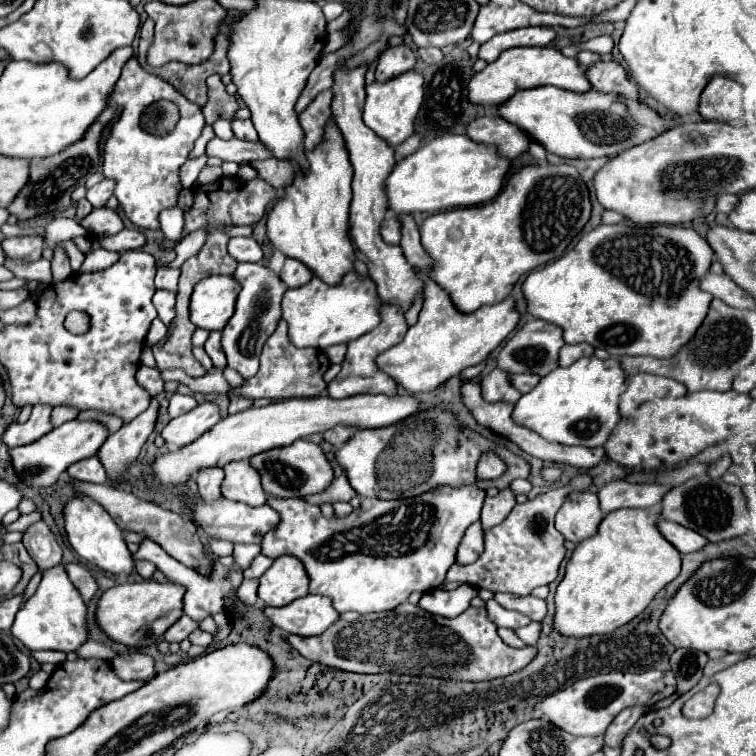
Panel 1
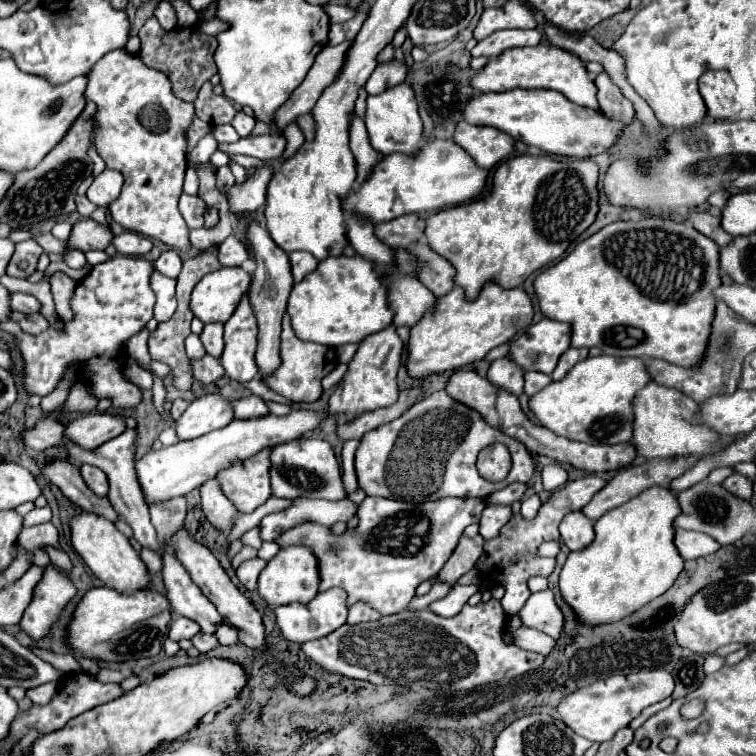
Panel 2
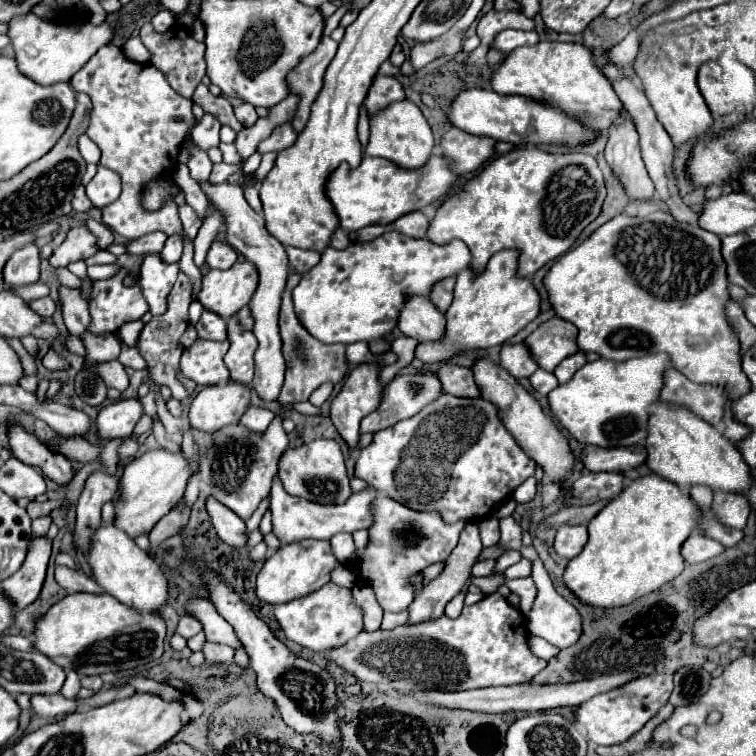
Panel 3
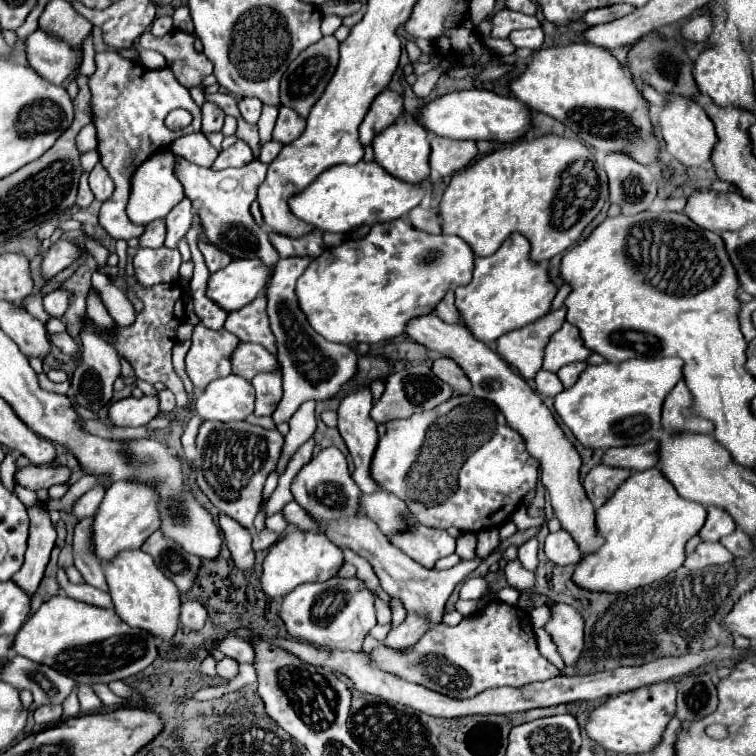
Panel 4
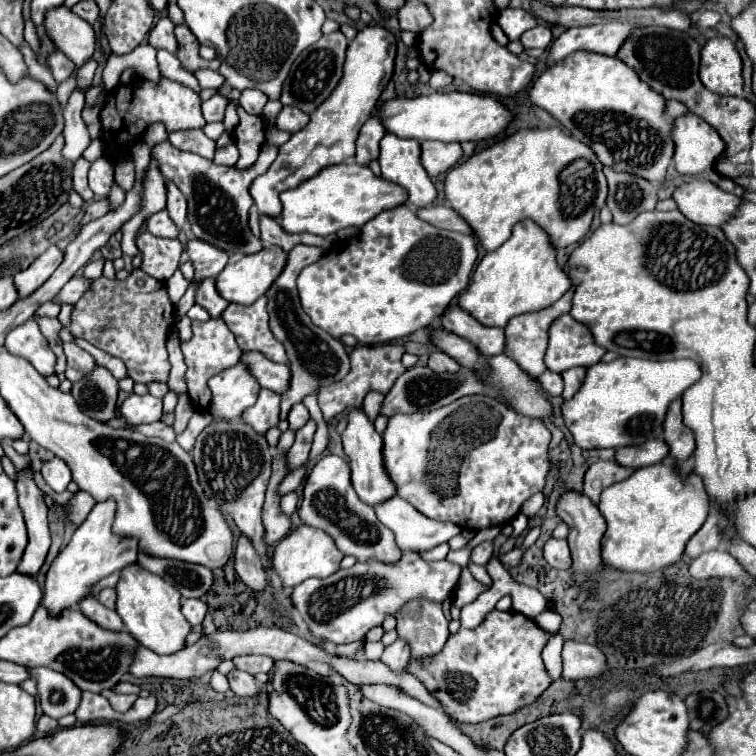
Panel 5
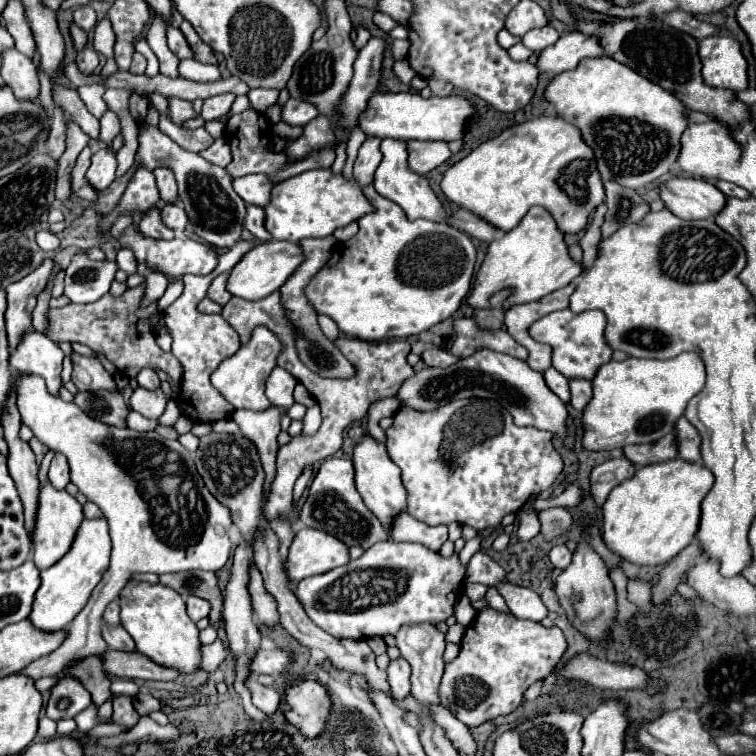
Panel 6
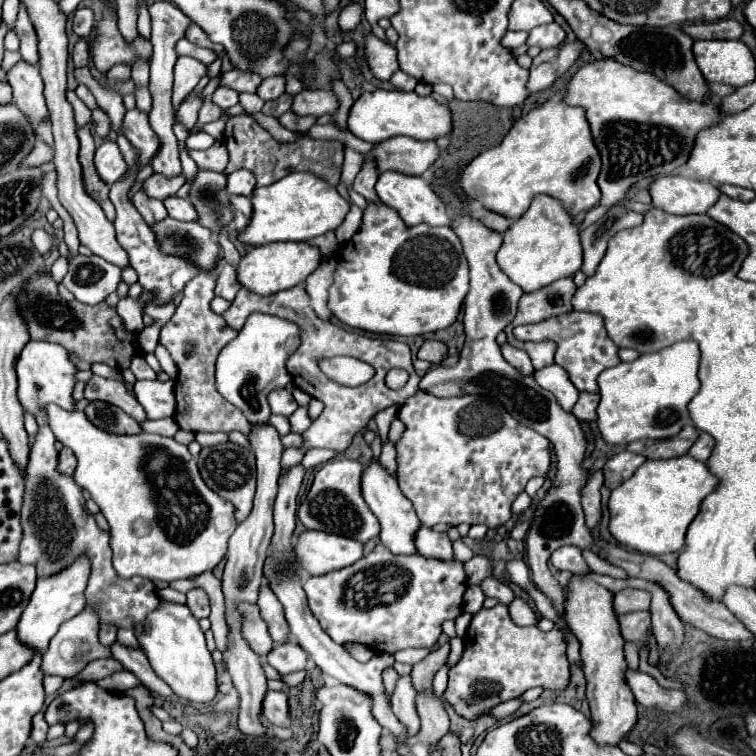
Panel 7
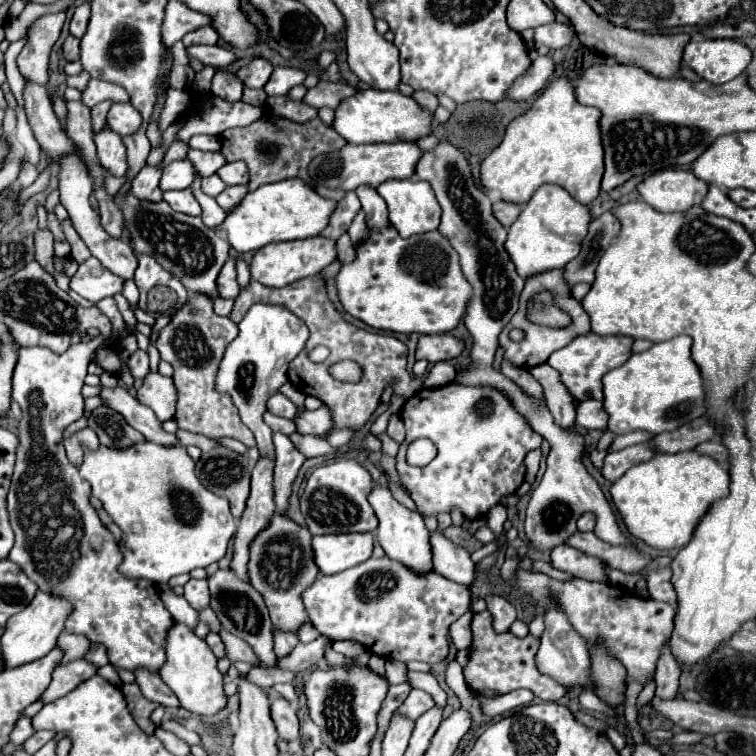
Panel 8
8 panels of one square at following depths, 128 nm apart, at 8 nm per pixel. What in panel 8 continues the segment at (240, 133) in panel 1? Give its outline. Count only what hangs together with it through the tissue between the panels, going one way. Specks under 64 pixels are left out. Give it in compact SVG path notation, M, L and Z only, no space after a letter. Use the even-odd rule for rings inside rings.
M276 66L270 80L264 86L264 92L268 96L282 96L288 94L292 86L302 84L306 78L306 72L302 68L294 68L294 66Z

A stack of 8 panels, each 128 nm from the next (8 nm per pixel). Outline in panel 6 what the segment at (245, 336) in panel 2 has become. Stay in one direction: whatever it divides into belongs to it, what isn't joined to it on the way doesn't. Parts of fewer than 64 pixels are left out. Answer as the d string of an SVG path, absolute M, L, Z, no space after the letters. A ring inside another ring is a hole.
M276 368L272 372L272 376L266 380L266 398L276 408L286 412L294 404L292 392L294 392L296 384L298 384L298 380L290 372L286 372L284 368Z

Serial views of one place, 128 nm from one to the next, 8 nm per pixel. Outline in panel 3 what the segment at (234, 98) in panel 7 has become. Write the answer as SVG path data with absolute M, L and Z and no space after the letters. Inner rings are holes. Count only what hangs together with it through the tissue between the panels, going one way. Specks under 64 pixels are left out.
M204 114L200 118L200 122L194 126L192 130L192 138L196 140L196 144L200 144L200 148L212 148L220 144L220 122L216 122L214 114Z

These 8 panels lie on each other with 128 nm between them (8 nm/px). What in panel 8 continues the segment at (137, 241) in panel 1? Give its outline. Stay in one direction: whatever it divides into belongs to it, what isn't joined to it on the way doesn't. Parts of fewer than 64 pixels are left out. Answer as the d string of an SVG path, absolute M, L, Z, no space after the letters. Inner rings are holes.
M184 188L184 190L166 190L164 192L164 200L182 214L190 214L190 216L200 216L202 208L198 204L198 200L194 198L192 188Z

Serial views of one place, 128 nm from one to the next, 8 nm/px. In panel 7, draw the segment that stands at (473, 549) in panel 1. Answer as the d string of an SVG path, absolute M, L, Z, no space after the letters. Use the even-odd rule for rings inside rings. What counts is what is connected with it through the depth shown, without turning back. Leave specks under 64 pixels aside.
M400 676L396 690L392 694L392 712L404 724L408 738L420 732L420 716L416 712L416 692L412 688L410 676Z

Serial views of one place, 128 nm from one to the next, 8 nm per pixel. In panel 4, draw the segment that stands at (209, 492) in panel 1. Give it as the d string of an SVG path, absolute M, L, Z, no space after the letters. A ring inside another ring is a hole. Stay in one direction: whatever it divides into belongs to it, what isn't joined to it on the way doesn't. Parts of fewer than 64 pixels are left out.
M220 514L218 526L224 534L226 546L232 552L232 560L236 568L240 570L252 570L254 568L254 550L252 550L252 536L246 528L242 528L236 520L232 520L226 514Z

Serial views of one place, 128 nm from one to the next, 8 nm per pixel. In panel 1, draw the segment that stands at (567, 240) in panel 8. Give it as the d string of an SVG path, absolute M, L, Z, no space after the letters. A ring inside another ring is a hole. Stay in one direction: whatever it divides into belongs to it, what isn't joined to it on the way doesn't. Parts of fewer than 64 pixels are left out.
M426 280L424 306L418 322L406 332L404 340L378 356L378 368L390 374L398 384L410 392L430 392L464 368L488 358L488 354L502 344L502 340L518 326L520 312L512 296L494 306L480 306L476 312L460 312L448 292L436 282Z

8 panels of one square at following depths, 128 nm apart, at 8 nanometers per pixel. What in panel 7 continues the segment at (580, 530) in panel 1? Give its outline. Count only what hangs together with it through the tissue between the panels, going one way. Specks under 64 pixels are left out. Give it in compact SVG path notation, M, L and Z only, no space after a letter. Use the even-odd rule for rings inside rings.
M578 546L558 548L556 552L552 552L550 562L558 570L564 570L564 572L570 572L570 574L580 574L580 572L588 572L590 570L586 560L584 560L584 556L582 556L582 550Z

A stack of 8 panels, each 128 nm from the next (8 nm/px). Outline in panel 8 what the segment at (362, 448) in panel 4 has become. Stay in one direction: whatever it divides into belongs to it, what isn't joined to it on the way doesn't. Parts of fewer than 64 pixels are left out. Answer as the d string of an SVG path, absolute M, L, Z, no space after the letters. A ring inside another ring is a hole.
M374 486L374 490L368 496L370 506L374 508L376 516L378 516L378 528L376 528L376 542L384 548L386 556L390 560L396 560L400 564L404 564L406 568L410 568L412 572L418 574L426 574L432 572L432 544L430 544L430 532L424 526L424 520L420 514L410 512L408 508L404 508L402 504L398 504L388 488L382 486Z

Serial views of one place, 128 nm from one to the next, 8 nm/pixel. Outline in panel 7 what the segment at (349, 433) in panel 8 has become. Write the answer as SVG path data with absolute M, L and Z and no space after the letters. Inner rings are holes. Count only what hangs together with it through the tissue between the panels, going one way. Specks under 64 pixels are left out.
M312 448L312 450L308 450L308 452L304 454L302 466L304 466L304 468L314 468L314 466L318 466L318 464L324 464L324 462L336 458L336 454L338 454L338 452L334 452L334 450L316 450L316 448Z

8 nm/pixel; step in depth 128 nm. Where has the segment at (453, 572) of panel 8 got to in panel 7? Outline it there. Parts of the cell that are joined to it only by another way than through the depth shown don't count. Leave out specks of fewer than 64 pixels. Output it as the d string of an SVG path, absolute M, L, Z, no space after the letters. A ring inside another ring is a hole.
M426 526L420 528L420 534L416 534L416 548L424 558L436 558L442 562L452 562L454 550L452 540L446 536L446 532L434 532Z

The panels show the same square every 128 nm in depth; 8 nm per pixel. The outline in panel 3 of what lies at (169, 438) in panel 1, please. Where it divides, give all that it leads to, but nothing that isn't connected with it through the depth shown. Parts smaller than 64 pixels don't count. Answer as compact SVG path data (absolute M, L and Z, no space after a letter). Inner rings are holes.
M226 382L226 384L220 384L220 386L206 386L206 388L202 388L202 390L196 394L196 398L192 400L192 406L190 406L190 412L188 412L188 420L190 420L190 426L196 428L196 430L216 432L216 430L220 430L222 426L240 422L242 414L244 414L250 406L252 406L252 404L250 404L250 388L244 386L244 384Z

